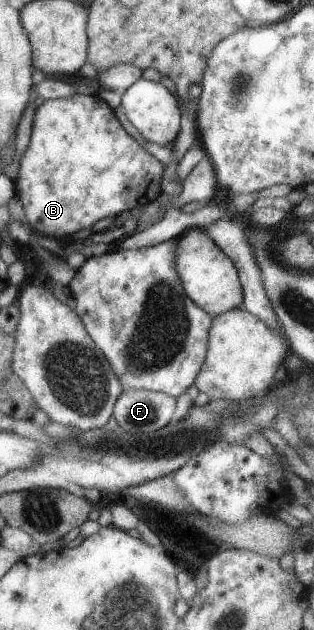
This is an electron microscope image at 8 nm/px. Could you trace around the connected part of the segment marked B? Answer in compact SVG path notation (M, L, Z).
M75 94L45 100L36 107L30 140L23 152L17 178L16 195L23 206L27 225L45 237L57 239L90 227L96 221L130 211L157 199L159 183L166 168L128 135L115 118L114 110L97 94Z

